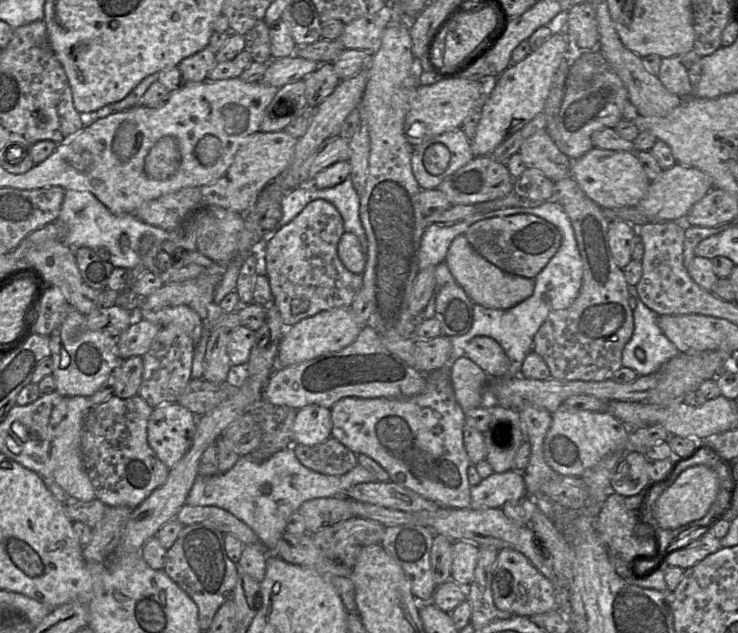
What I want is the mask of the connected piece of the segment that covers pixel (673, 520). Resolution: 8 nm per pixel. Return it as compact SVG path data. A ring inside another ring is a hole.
M705 465L690 467L658 497L653 515L661 529L674 530L703 518L716 500L720 483L717 474Z

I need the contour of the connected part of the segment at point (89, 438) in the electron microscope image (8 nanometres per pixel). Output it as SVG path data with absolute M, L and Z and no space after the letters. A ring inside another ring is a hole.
M138 395L126 399L117 396L111 396L106 401L93 406L88 411L84 419L82 427L82 437L81 437L81 448L82 448L84 466L91 480L91 483L94 487L95 498L102 501L107 506L126 506L131 509L134 509L138 505L140 505L156 488L161 486L165 482L168 476L169 468L165 466L156 456L154 451L149 446L147 440L147 424L152 411L153 408L143 398L141 398Z

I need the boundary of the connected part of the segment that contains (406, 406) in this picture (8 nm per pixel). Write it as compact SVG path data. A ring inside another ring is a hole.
M448 368L434 370L425 374L427 385L425 390L414 397L405 399L386 399L386 398L373 398L362 399L355 397L346 397L336 402L331 408L331 421L332 421L332 437L337 439L340 443L346 446L355 454L365 454L380 464L389 474L390 481L406 488L409 488L424 498L433 501L445 508L467 509L471 506L471 485L468 481L468 468L472 465L467 451L465 449L463 433L465 427L465 413L459 403L457 402L454 390L450 381Z

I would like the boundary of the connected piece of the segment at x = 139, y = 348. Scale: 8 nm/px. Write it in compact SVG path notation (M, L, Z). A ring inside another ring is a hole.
M142 319L136 320L116 338L119 357L125 360L133 356L144 355L150 348L160 326Z

